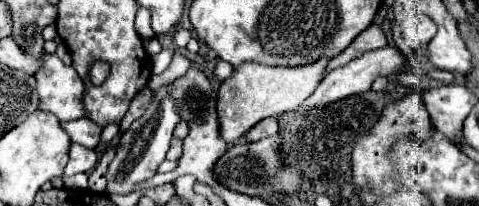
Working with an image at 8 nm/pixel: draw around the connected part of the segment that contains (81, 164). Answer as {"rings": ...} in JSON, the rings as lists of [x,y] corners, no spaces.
{"rings":[[[72,144],[70,146],[70,160],[68,160],[66,168],[64,168],[64,174],[74,176],[78,172],[90,172],[96,166],[96,160],[98,160],[98,156],[96,156],[94,150]]]}

